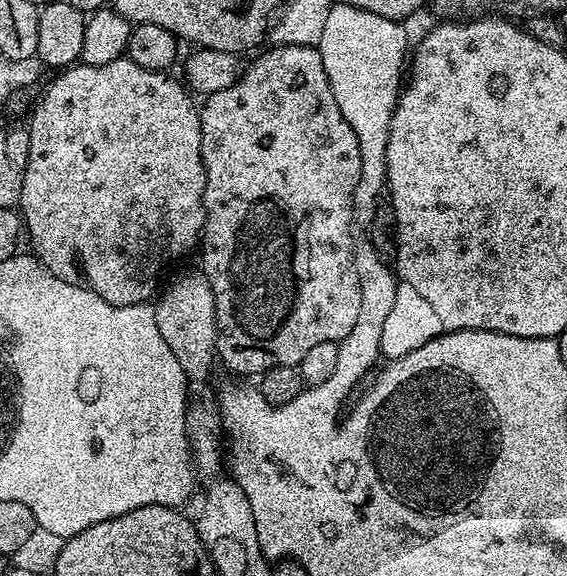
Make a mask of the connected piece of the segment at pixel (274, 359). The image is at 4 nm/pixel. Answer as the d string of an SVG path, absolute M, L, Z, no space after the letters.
M271 45L271 50L263 49L257 55L258 59L250 67L243 69L239 73L238 79L232 84L232 88L224 88L215 94L205 95L204 101L200 106L200 128L202 129L202 159L206 169L206 191L204 192L204 204L206 205L206 223L202 226L200 235L200 251L202 250L201 273L205 274L208 284L214 293L216 300L216 324L218 325L218 348L216 351L220 362L223 362L228 369L234 374L255 374L261 376L267 370L277 366L298 366L304 360L306 353L310 351L315 344L324 344L325 342L342 341L348 332L352 332L353 326L356 325L356 316L360 316L360 284L356 276L354 267L354 241L350 226L354 222L354 193L356 184L360 184L360 144L356 144L356 132L352 132L352 127L348 125L348 120L340 112L340 104L336 104L336 96L332 96L332 84L328 84L328 72L324 72L324 60L320 56L317 46L283 46Z

